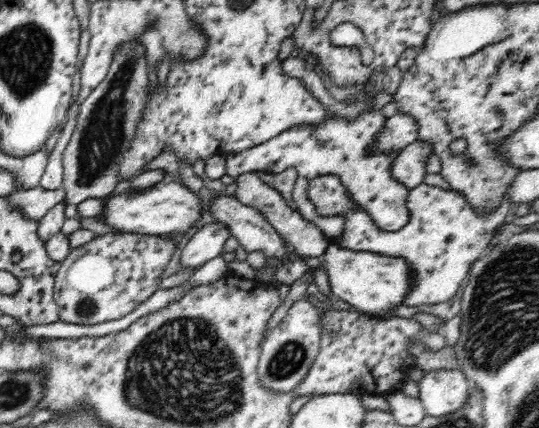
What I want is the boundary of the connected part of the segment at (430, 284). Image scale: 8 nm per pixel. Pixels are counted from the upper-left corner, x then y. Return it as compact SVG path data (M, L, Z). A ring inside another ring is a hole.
M319 177L309 185L308 193L320 215L346 215L341 235L337 239L329 240L329 248L335 246L345 250L371 252L402 259L407 264L410 282L401 306L409 308L436 305L451 299L465 281L471 263L487 252L491 239L502 227L503 219L512 207L505 198L498 211L483 218L477 216L457 192L421 184L408 193L406 207L410 212L409 223L400 231L385 232L375 225L368 214L349 200L339 178Z

